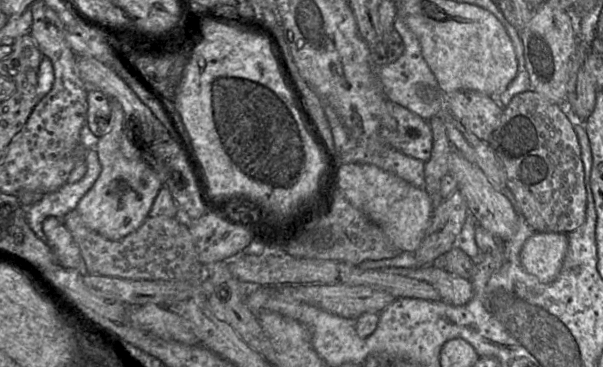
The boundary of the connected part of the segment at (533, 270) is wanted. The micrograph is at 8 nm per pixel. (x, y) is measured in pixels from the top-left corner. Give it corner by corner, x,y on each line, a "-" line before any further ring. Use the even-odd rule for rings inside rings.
535,231
524,243
520,261
525,270
543,283
556,280
568,249
566,233

